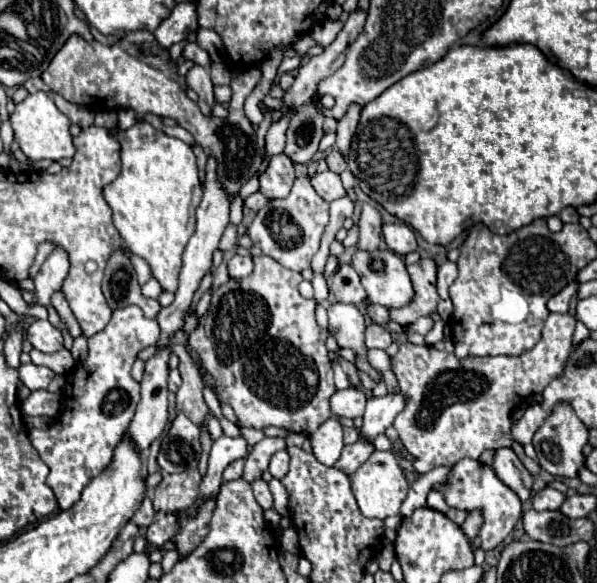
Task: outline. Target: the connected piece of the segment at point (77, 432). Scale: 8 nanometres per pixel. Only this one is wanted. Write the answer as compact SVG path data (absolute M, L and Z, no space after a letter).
M137 306L117 308L105 330L87 340L87 358L67 374L57 420L45 430L29 432L33 448L51 470L47 484L55 492L61 510L71 508L81 498L81 490L91 482L91 478L109 466L113 450L121 442L139 404L139 382L133 380L131 366L141 348L157 342L159 334L161 330L157 320L145 318Z

